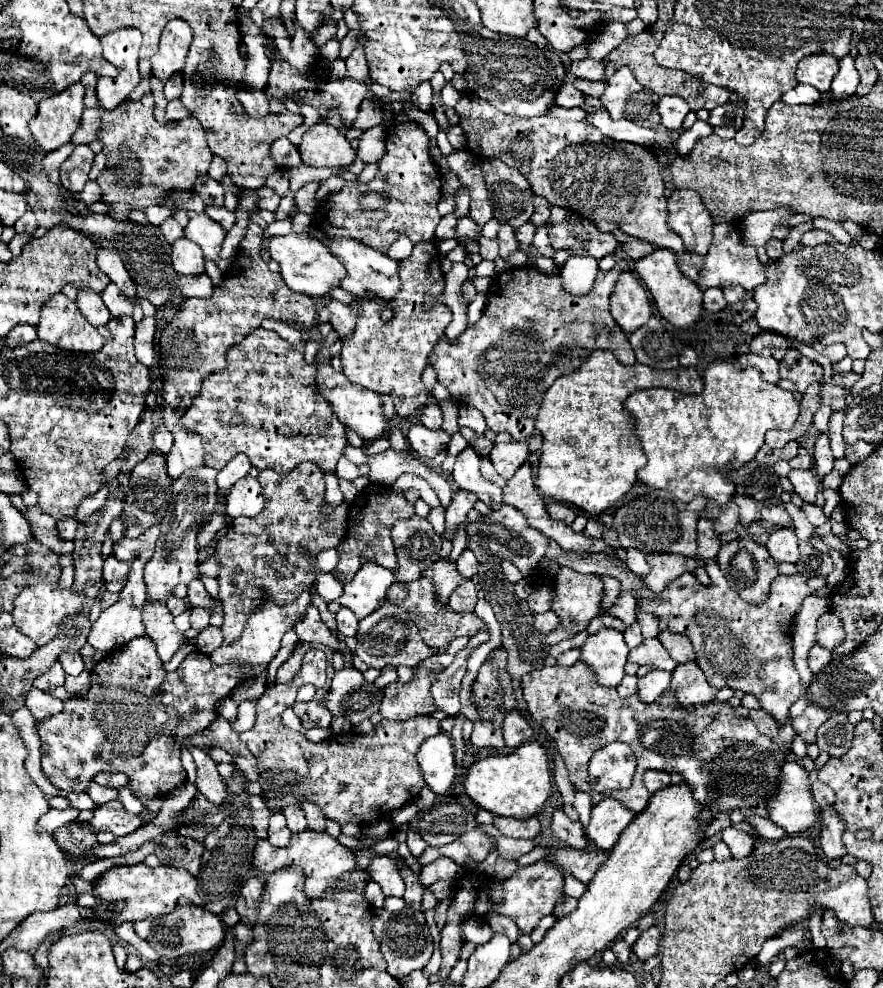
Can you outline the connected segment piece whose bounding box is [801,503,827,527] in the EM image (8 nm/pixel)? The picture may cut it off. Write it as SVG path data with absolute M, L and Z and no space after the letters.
M803 503L801 509L805 511L805 515L807 515L807 519L809 519L809 523L811 523L813 527L821 527L821 525L827 521L827 517L825 517L823 511L821 511L821 507L817 507L817 505Z

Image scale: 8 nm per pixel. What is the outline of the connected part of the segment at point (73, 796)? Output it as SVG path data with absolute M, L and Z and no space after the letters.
M67 793L65 795L69 799L69 805L83 811L83 809L95 809L97 805L93 803L93 799L87 793Z

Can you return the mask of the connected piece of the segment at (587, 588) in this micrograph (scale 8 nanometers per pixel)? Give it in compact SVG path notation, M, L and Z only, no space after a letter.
M559 569L559 573L553 577L553 581L555 581L553 583L555 599L553 599L551 611L559 617L559 625L557 625L557 629L553 629L545 637L547 645L559 643L563 639L571 639L573 635L587 629L589 621L599 615L601 597L603 597L603 583L601 583L601 579L597 575L581 575L581 573L573 571L573 569Z

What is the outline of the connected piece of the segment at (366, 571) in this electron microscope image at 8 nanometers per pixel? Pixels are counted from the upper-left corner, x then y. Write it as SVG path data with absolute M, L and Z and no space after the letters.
M365 563L351 583L345 585L345 593L329 603L329 609L337 613L341 607L349 607L359 619L365 619L381 605L381 601L385 601L385 591L393 581L393 571L379 567L377 563Z

